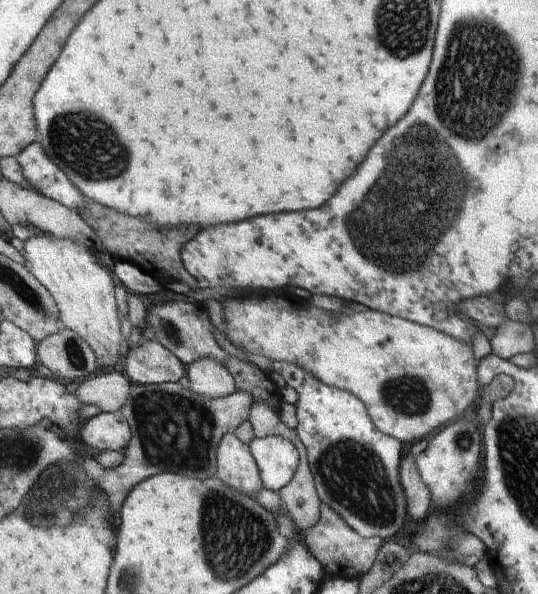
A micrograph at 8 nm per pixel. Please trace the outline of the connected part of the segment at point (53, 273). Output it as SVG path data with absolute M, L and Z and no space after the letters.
M35 234L24 243L22 255L27 269L52 293L60 320L75 330L95 350L102 371L122 369L122 344L127 345L120 328L119 304L114 296L114 280L99 258L82 243L59 239L54 235Z

